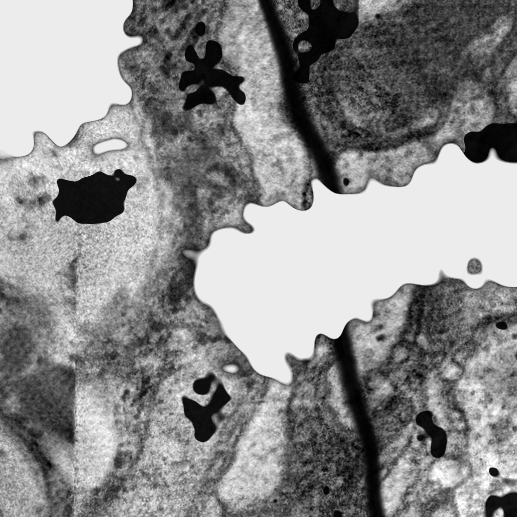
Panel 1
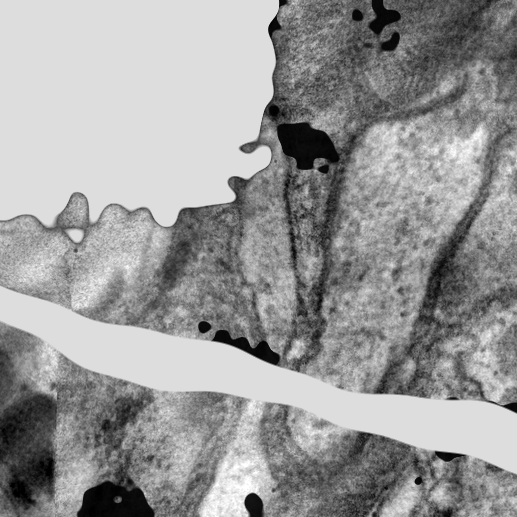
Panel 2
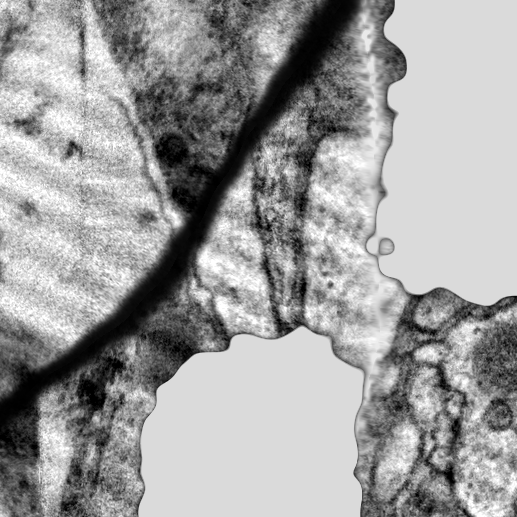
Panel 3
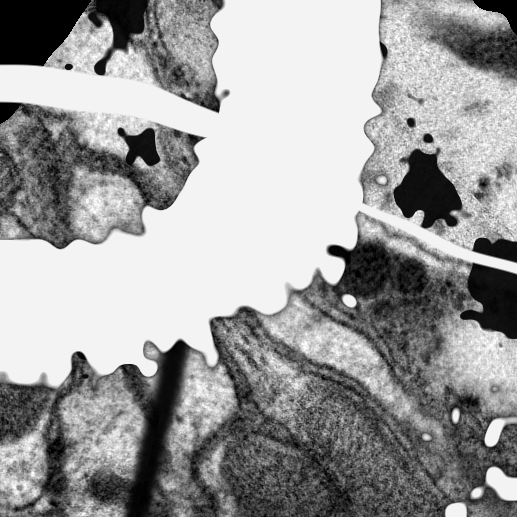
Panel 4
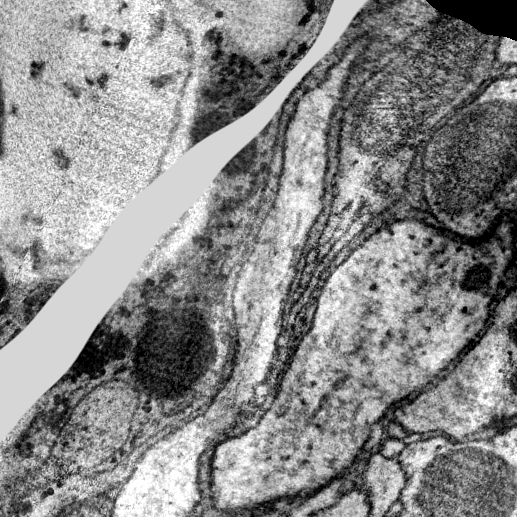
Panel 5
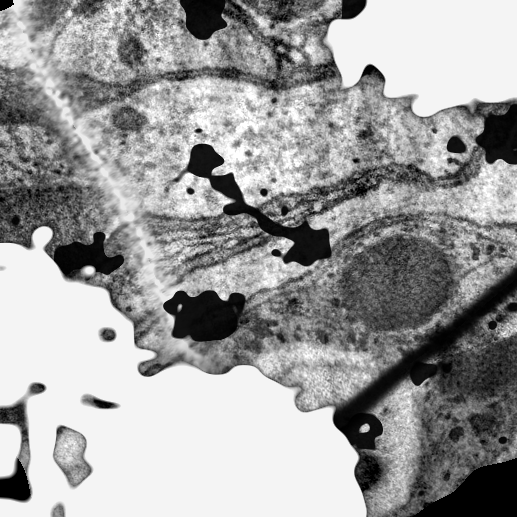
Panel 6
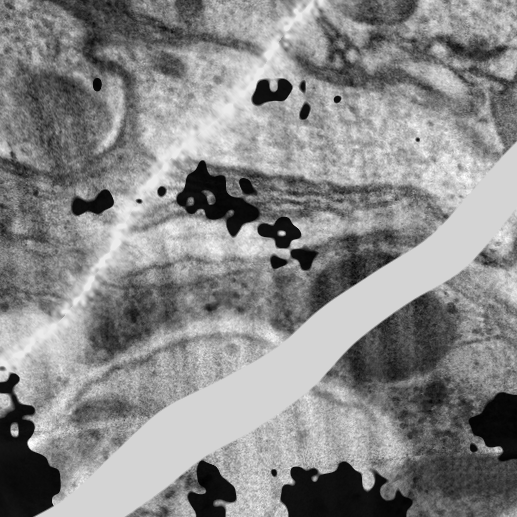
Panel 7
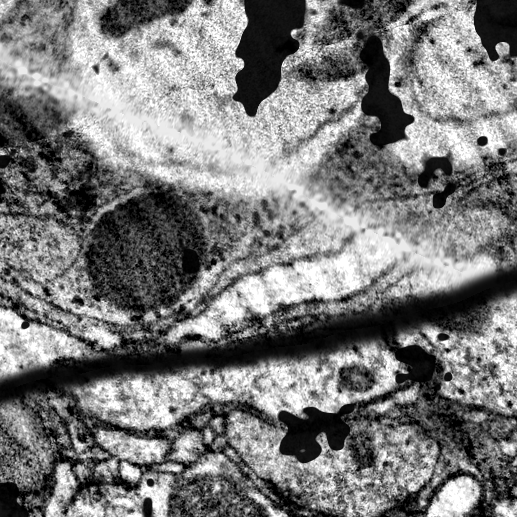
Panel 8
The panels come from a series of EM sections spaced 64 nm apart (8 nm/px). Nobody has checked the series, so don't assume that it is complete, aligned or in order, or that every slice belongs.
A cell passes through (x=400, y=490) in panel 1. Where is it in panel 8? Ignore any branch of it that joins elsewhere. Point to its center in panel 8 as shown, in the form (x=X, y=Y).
(x=137, y=451)

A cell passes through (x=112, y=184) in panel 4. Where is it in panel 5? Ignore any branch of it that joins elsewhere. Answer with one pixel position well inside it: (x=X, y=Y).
(x=408, y=301)

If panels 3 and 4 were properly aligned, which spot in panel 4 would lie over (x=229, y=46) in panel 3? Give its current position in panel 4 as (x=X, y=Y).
(x=447, y=395)

